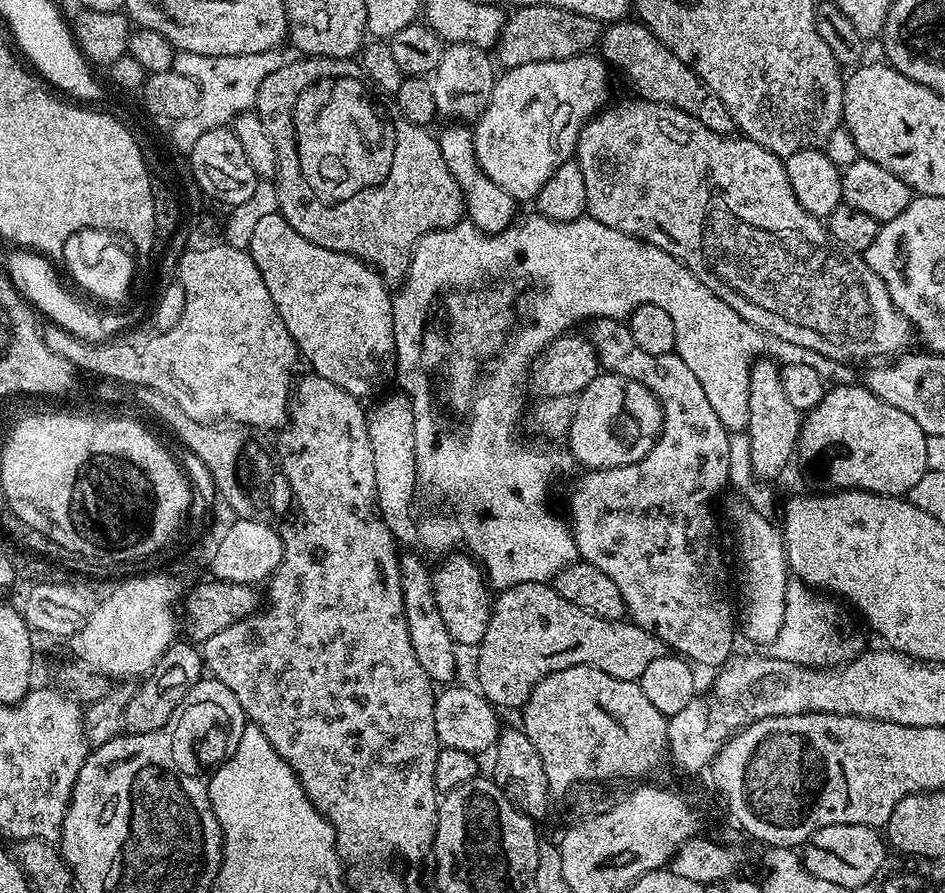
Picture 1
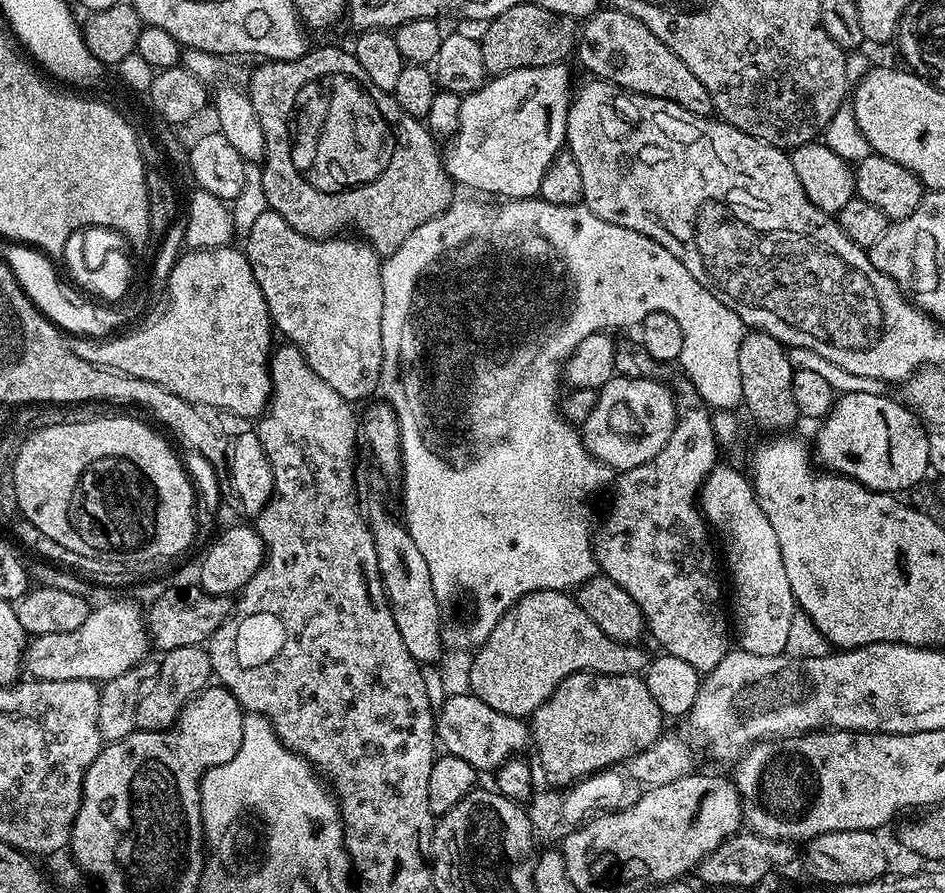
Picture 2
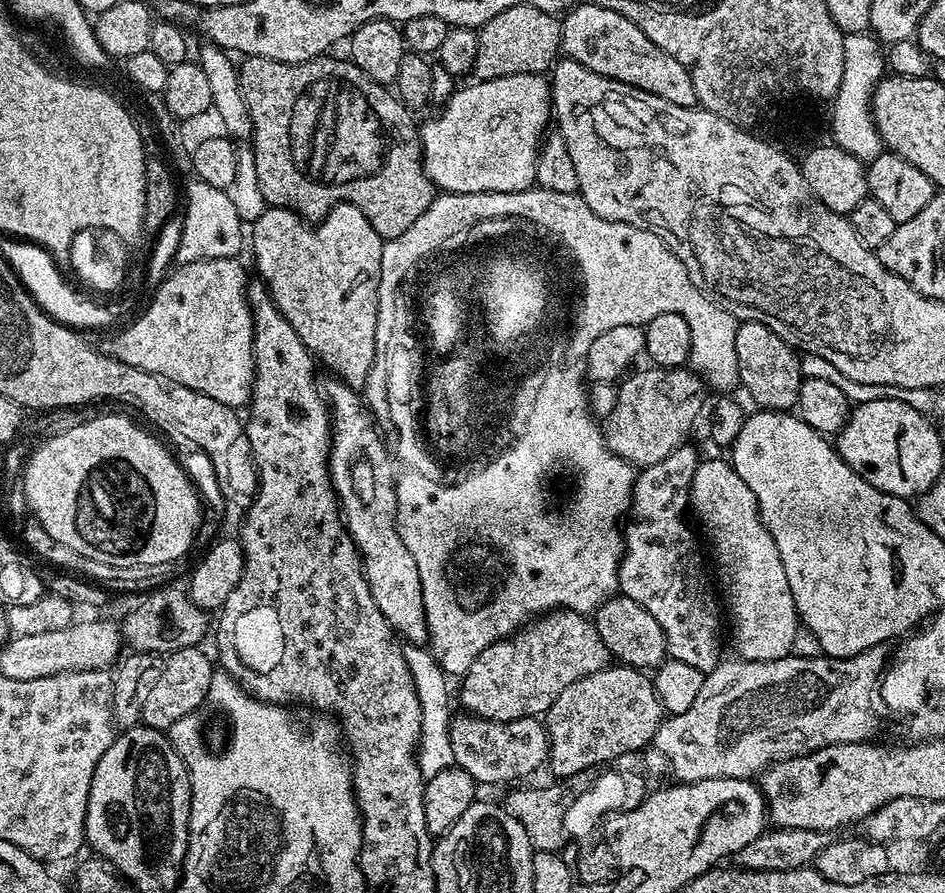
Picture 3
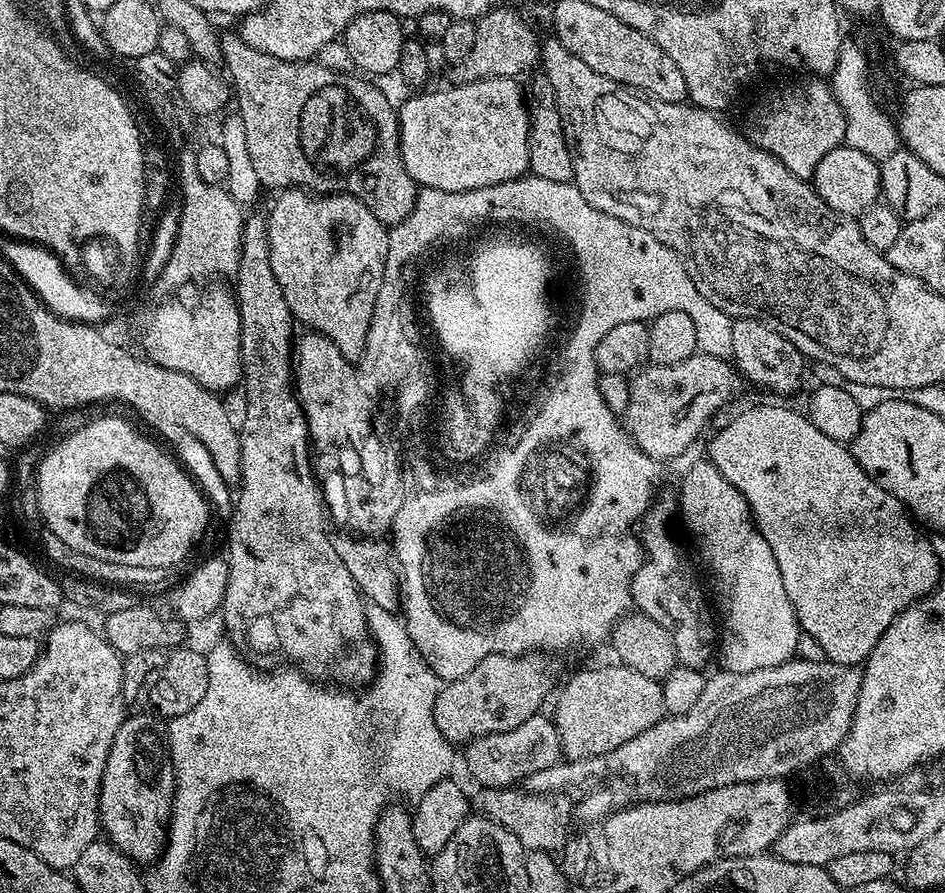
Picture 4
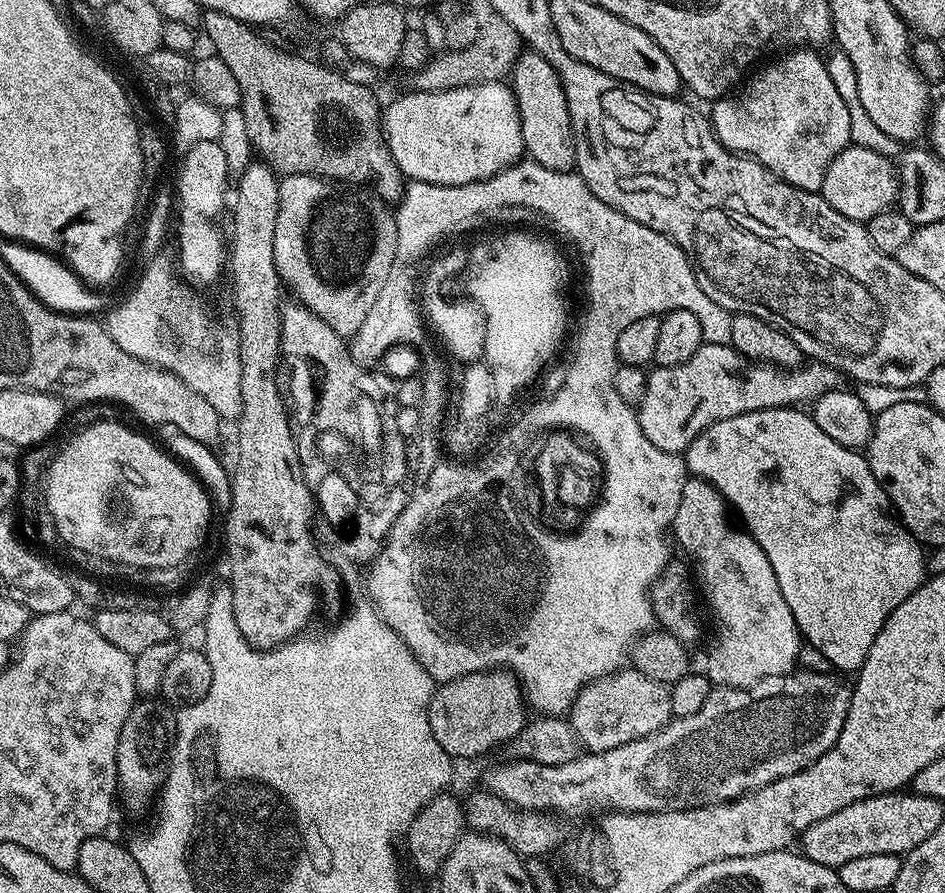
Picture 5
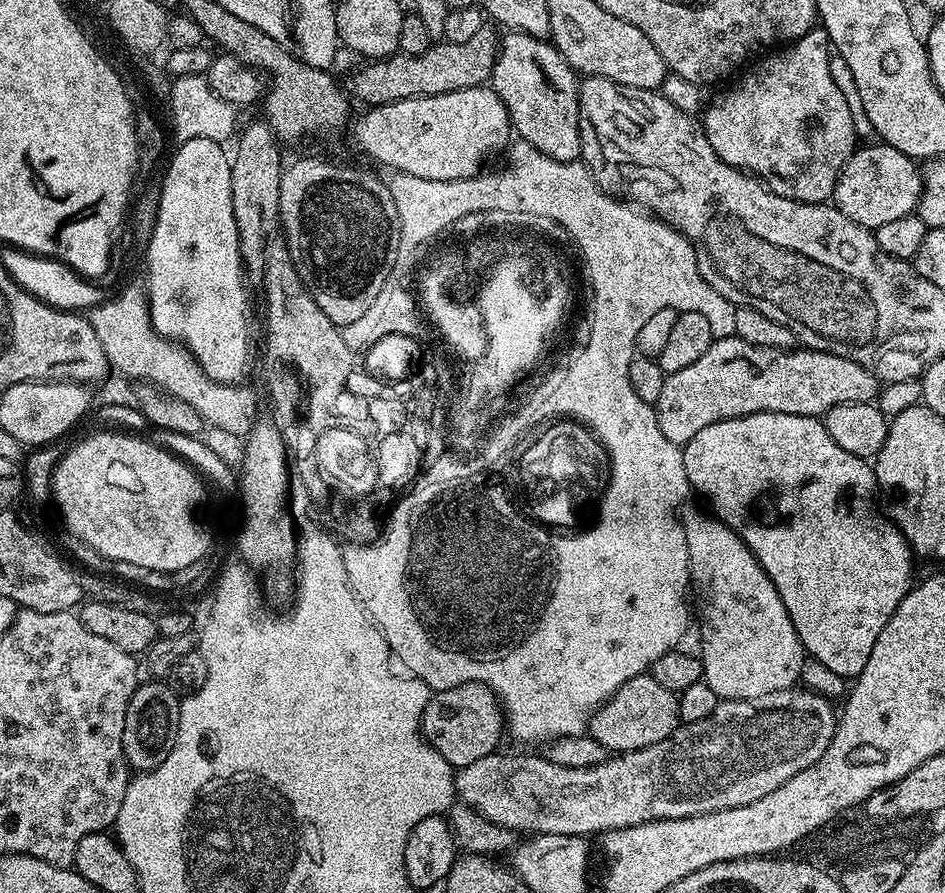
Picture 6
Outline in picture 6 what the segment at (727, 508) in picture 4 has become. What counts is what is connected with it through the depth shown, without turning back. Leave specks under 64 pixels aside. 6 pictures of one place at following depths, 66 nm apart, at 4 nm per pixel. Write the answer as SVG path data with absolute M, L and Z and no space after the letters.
M687 508L683 509L682 519L690 588L694 596L696 592L696 600L700 603L698 659L704 665L703 683L708 684L720 700L762 698L762 694L797 687L806 653L794 630L794 622L790 622L790 614L786 614L786 606L782 606L782 598L774 582L770 582L758 558L754 558L736 531L707 511L704 513L696 508Z

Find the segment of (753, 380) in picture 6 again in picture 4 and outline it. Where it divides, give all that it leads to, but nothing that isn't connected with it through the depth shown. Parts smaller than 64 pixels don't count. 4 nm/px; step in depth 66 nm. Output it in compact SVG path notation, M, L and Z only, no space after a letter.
M697 354L674 366L652 364L645 367L630 380L630 402L622 413L626 431L650 458L657 462L672 460L699 438L708 419L731 398L736 380L737 369L727 359L718 356Z

